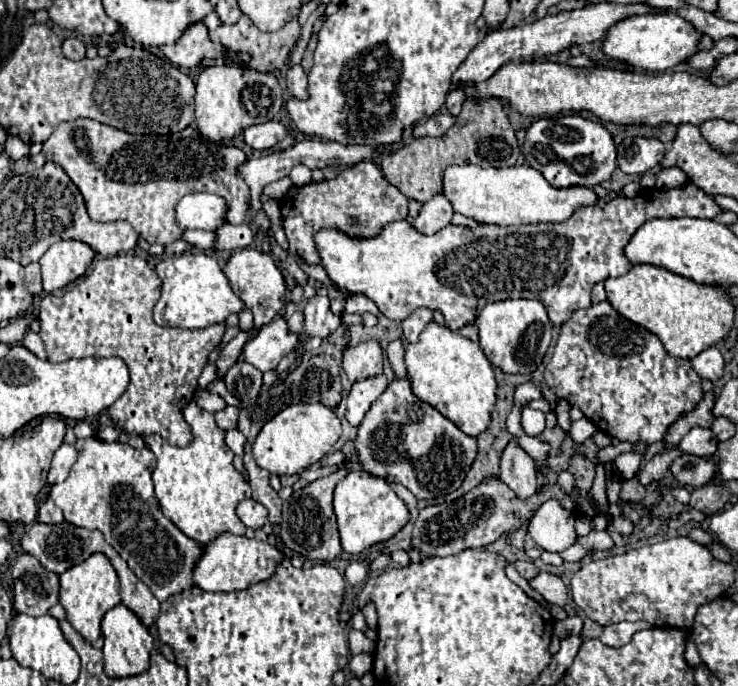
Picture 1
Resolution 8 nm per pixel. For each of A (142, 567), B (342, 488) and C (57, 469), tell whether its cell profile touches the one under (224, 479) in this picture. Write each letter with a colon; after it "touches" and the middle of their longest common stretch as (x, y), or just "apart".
A: touches (159, 505)
B: apart
C: apart

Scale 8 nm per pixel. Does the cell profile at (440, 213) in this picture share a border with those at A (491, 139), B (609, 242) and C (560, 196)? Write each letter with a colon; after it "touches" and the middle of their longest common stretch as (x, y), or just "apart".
A: touches (431, 197)
B: touches (428, 234)
C: touches (448, 200)

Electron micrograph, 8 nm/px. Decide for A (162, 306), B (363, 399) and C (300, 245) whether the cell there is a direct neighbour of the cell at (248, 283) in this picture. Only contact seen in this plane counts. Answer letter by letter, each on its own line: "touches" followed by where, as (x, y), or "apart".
A: touches (230, 286)
B: apart
C: apart

